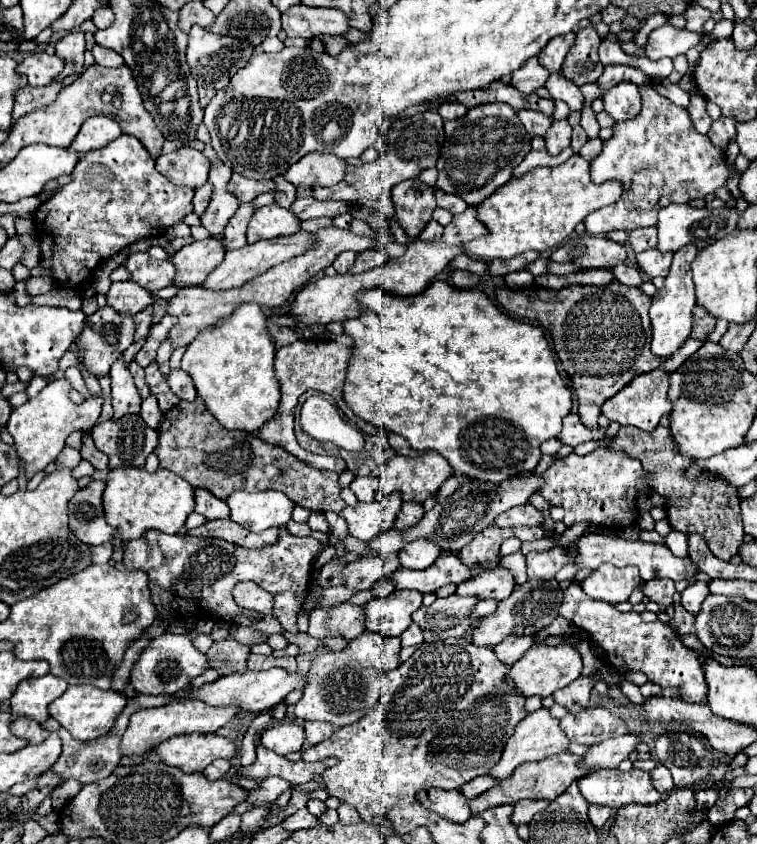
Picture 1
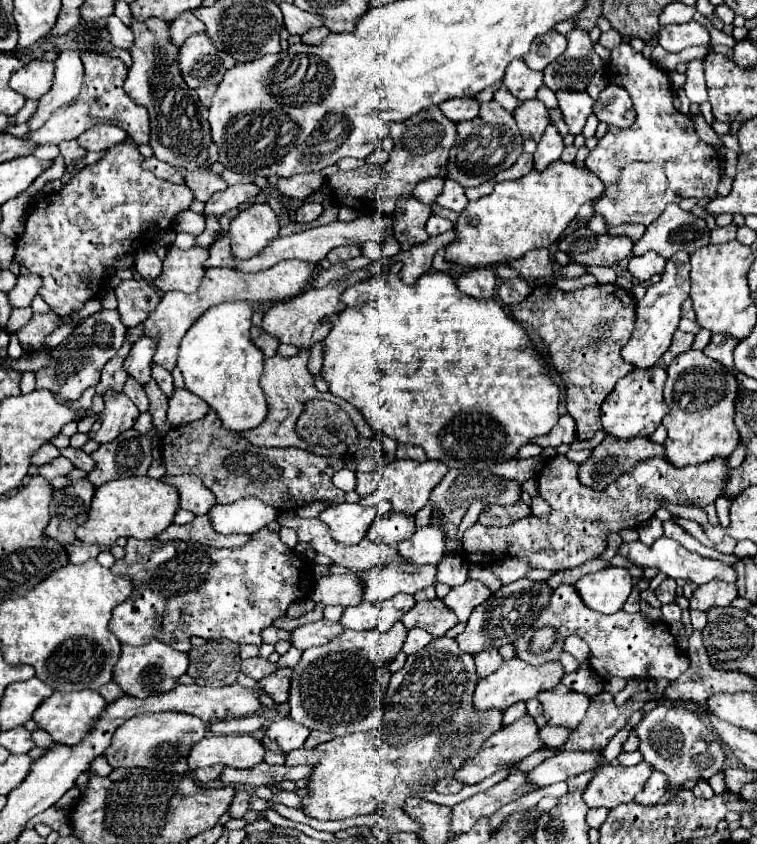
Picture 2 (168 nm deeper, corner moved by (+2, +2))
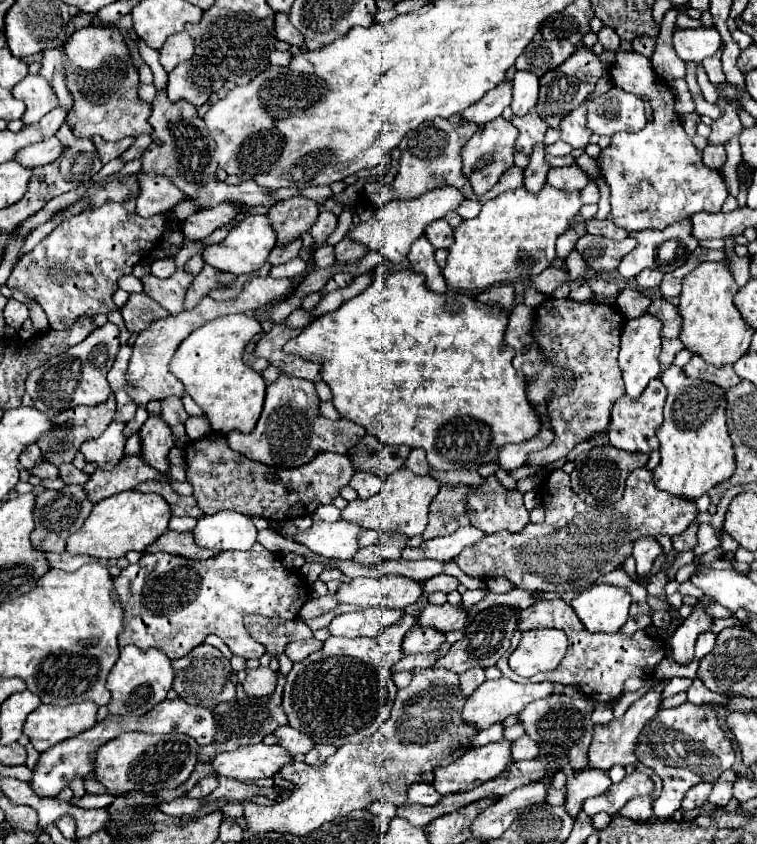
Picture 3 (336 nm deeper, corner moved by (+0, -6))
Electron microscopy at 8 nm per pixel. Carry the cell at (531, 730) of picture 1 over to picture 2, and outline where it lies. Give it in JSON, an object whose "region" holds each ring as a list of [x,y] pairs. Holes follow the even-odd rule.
{"region":[[[526,714],[522,718],[518,718],[516,722],[508,724],[508,726],[502,726],[496,734],[492,734],[484,746],[478,750],[478,754],[474,758],[468,758],[456,772],[454,772],[454,778],[462,784],[478,784],[480,780],[484,780],[486,776],[492,776],[494,772],[502,770],[502,768],[510,768],[514,766],[514,762],[520,762],[524,760],[526,756],[530,756],[532,752],[540,750],[544,744],[542,740],[538,738],[538,726],[534,724],[532,716]]]}

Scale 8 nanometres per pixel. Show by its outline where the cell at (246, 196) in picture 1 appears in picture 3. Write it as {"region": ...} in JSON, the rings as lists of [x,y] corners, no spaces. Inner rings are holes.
{"region":[[[220,202],[218,206],[200,210],[200,212],[192,214],[186,222],[182,222],[182,234],[188,240],[202,240],[202,238],[210,236],[216,228],[230,224],[240,212],[242,212],[240,204]]]}

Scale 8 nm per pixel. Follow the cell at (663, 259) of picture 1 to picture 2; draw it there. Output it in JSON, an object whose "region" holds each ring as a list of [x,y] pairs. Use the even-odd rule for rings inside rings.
{"region":[[[646,252],[644,256],[634,256],[630,258],[628,264],[628,272],[638,280],[638,282],[646,282],[650,280],[654,274],[662,274],[664,272],[664,264],[666,260],[662,256],[656,256],[656,252]]]}

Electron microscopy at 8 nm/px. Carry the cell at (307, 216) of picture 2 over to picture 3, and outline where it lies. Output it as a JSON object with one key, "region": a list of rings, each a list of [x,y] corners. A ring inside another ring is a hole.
{"region":[[[326,210],[320,212],[316,224],[310,228],[312,238],[314,238],[316,242],[322,242],[324,238],[328,238],[328,236],[334,232],[336,224],[338,224],[338,218],[336,218],[332,212],[326,212]]]}

